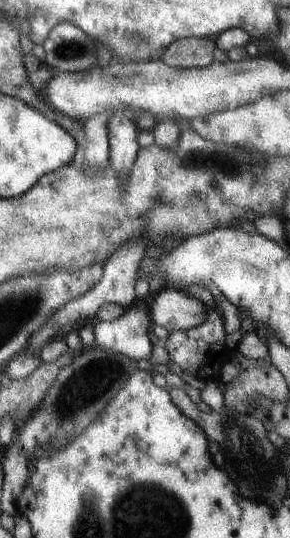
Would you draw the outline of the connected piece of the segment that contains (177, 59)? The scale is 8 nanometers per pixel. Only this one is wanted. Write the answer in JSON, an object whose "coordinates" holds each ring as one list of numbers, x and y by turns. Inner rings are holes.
{"coordinates":[[193,37,193,39,179,39,167,45,163,51,160,51,160,60,168,66,174,68,204,68,214,62,213,51,217,45,211,39,203,37]]}

